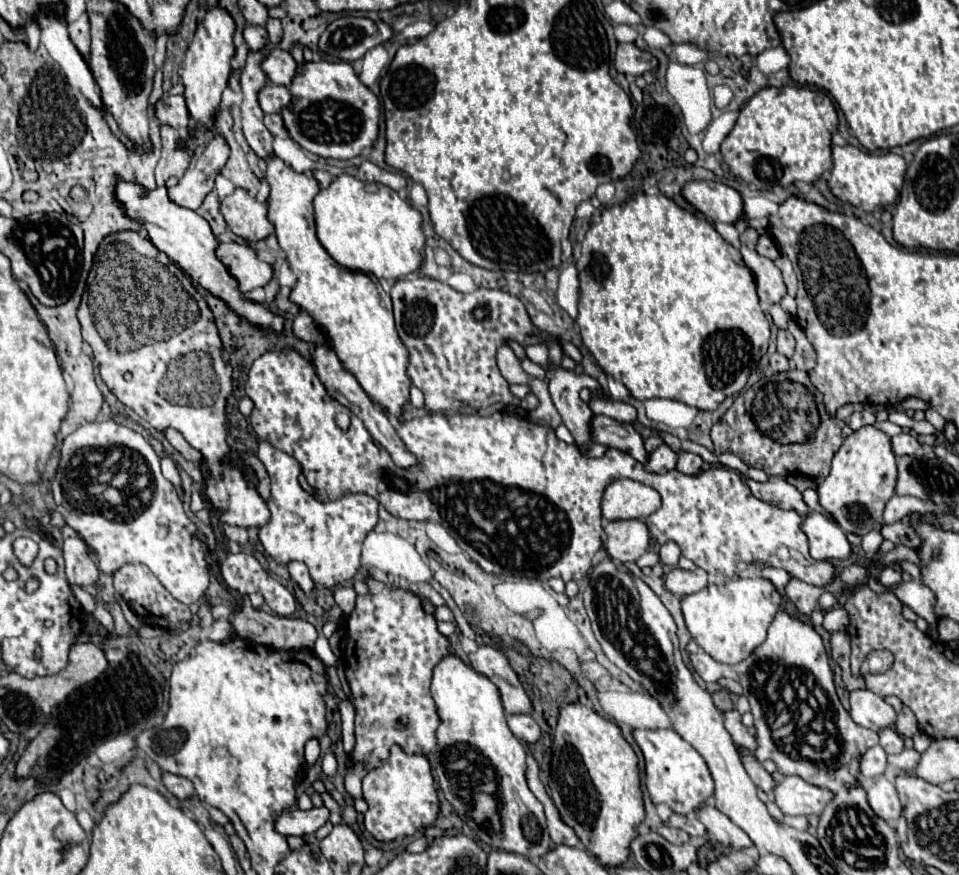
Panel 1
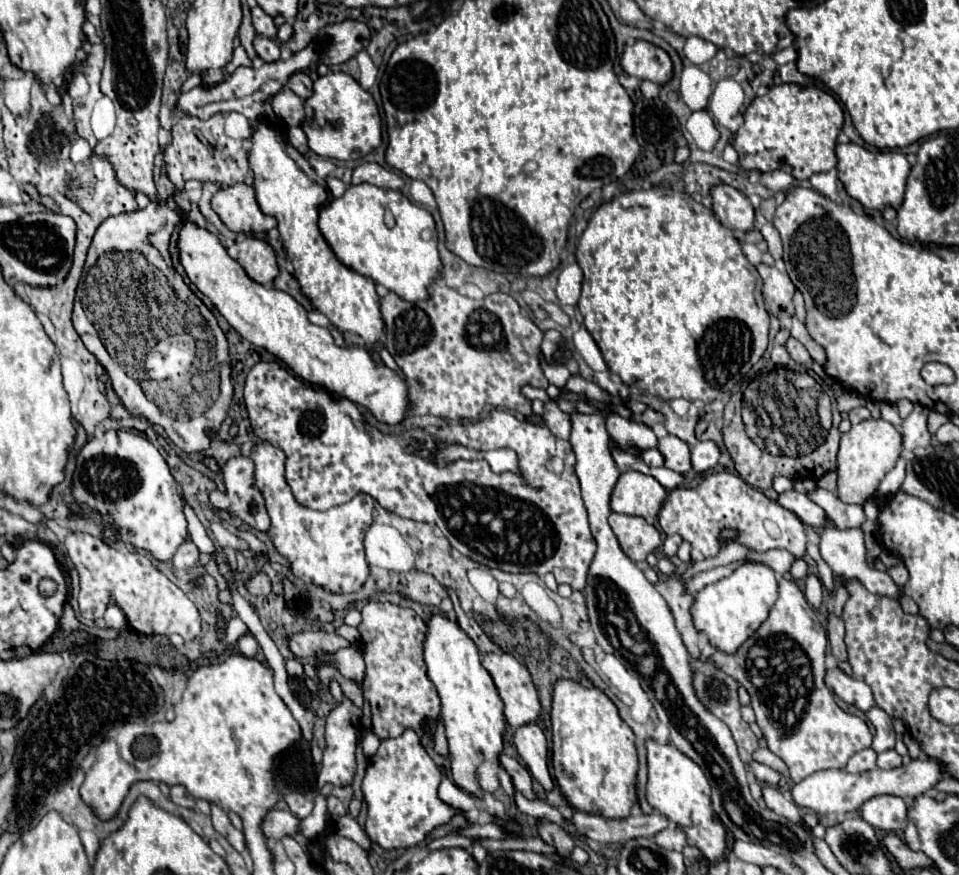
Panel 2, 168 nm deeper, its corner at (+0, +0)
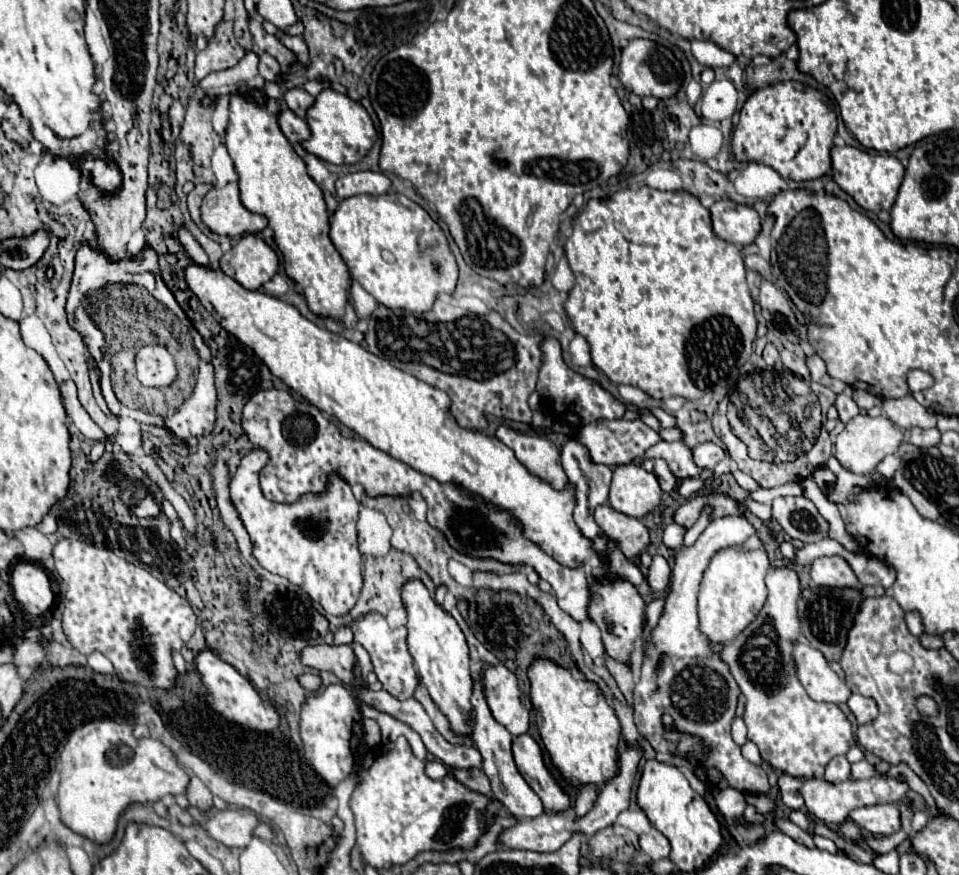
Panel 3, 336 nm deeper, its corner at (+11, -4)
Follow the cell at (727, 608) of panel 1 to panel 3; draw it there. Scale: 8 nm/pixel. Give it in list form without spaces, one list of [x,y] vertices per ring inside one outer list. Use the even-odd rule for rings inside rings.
[[[727,547],[727,549],[721,549],[711,559],[707,571],[703,573],[701,589],[697,595],[699,631],[711,643],[725,645],[733,641],[757,617],[757,613],[761,611],[767,599],[767,589],[765,589],[767,571],[769,571],[769,559],[765,549],[741,553],[735,547]]]

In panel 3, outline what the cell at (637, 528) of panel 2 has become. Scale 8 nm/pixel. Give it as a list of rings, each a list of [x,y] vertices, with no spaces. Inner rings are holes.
[[[599,505],[595,509],[595,523],[627,559],[639,557],[649,547],[647,527],[639,519],[613,511],[609,505]]]

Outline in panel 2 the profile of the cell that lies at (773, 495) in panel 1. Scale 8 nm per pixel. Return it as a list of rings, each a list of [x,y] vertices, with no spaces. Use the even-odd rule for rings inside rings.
[[[784,491],[778,499],[778,503],[786,509],[790,509],[792,513],[796,513],[796,517],[804,523],[804,525],[812,525],[816,529],[822,529],[826,525],[826,513],[820,505],[816,505],[808,495],[796,493],[796,491]]]

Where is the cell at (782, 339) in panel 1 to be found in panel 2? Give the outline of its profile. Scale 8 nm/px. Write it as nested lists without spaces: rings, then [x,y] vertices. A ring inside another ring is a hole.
[[[790,337],[790,339],[786,341],[786,349],[788,349],[790,357],[792,357],[798,365],[802,365],[802,367],[810,367],[810,365],[812,365],[810,353],[808,353],[806,347],[804,347],[800,341],[796,341],[794,337]]]

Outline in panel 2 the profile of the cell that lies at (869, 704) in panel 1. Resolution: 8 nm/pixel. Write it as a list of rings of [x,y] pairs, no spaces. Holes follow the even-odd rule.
[[[840,667],[826,669],[826,685],[832,689],[834,695],[838,695],[842,701],[856,705],[862,711],[868,711],[868,707],[874,705],[872,691],[864,681],[848,677]]]

